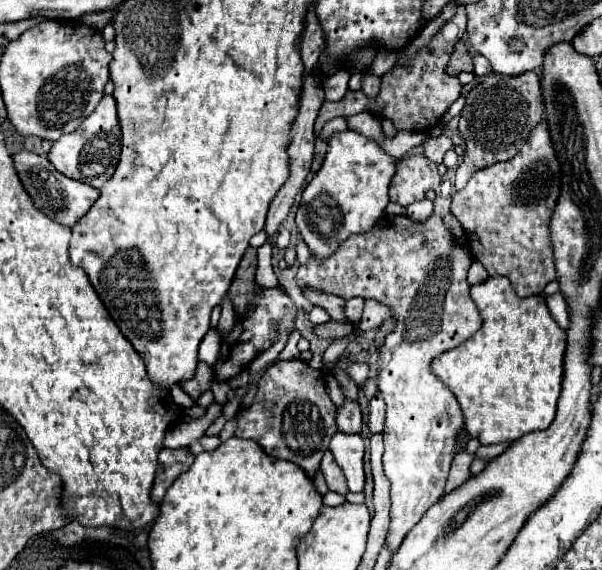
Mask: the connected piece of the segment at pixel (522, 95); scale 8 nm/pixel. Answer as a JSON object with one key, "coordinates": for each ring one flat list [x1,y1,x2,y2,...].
{"coordinates":[[526,72,520,76,500,76,500,74,488,74,478,82,466,100,466,106,460,116,460,132,466,138,466,154,462,158,462,164,456,168,456,188,464,188,468,178,478,170,486,168,494,162,510,160,516,156,518,148,526,142,532,128,542,120,544,116,544,102,542,102,542,90,540,80,536,72]]}

